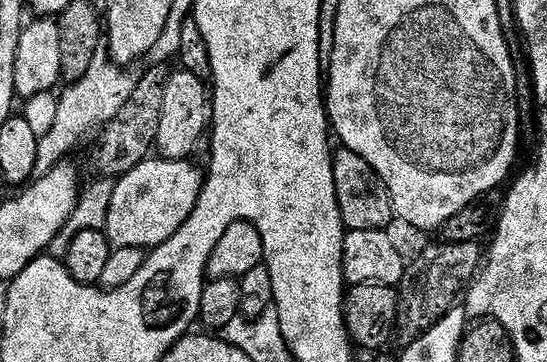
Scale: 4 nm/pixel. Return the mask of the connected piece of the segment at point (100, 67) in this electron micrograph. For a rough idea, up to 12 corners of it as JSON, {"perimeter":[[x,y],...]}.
{"perimeter":[[97,49],[40,138],[43,175],[122,111],[135,76]]}

